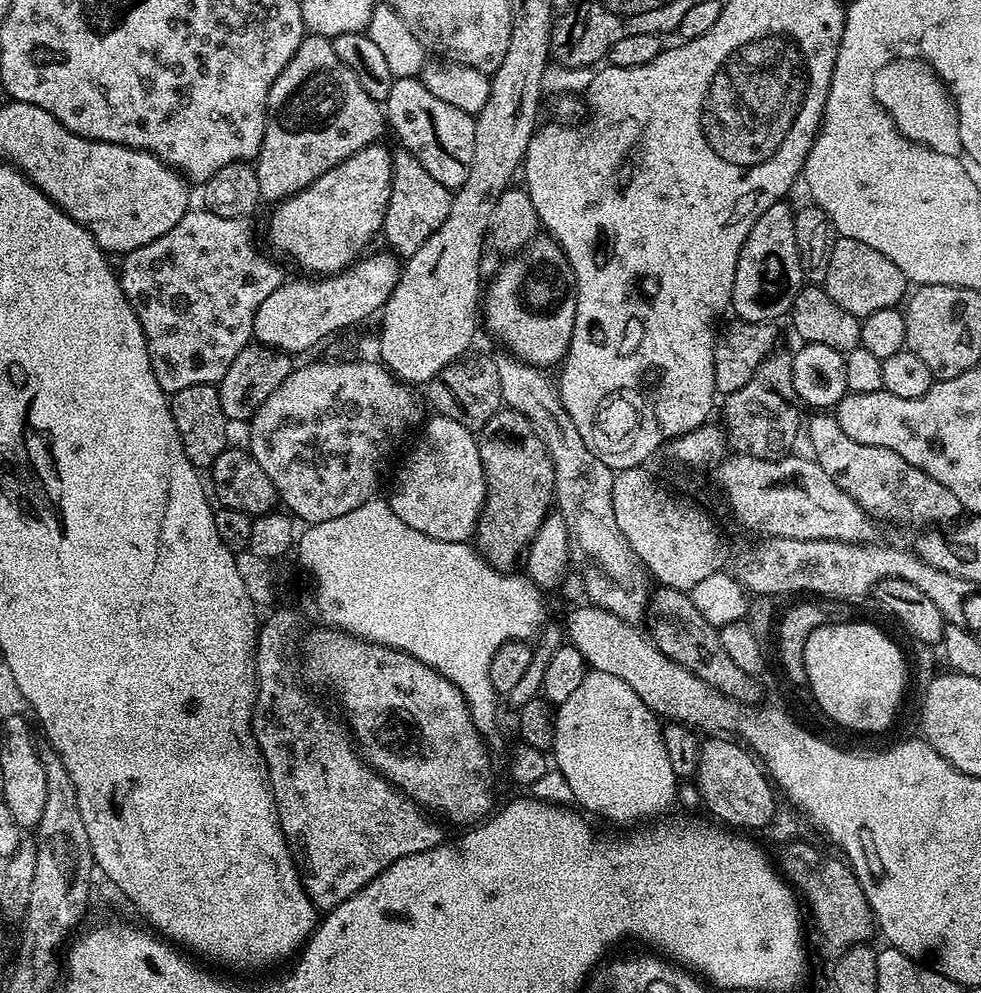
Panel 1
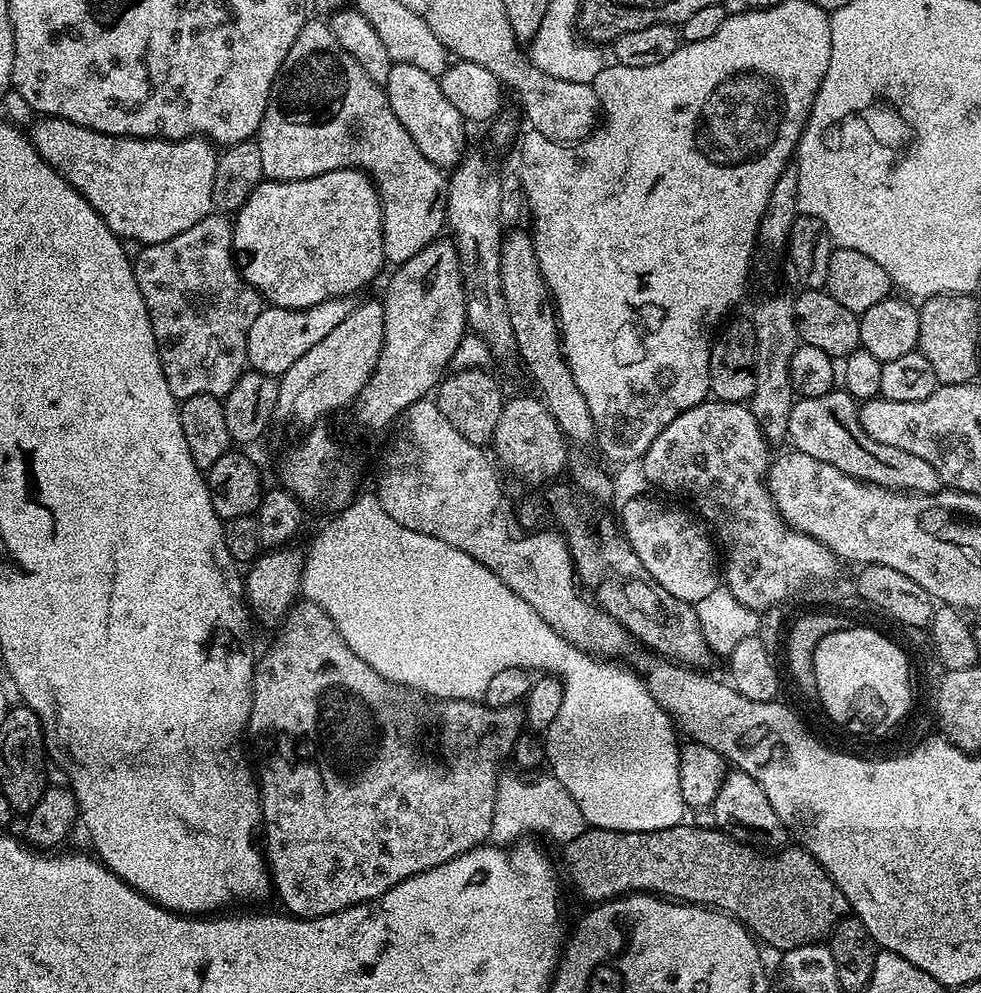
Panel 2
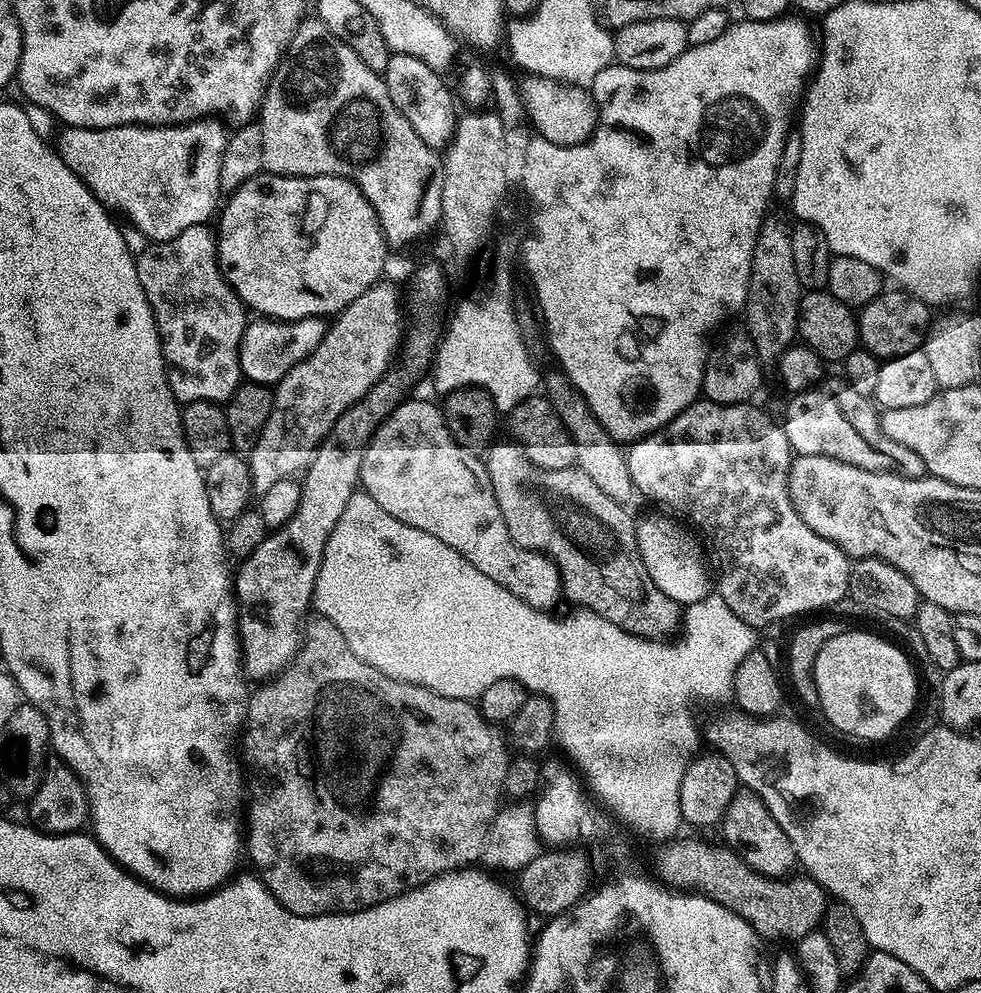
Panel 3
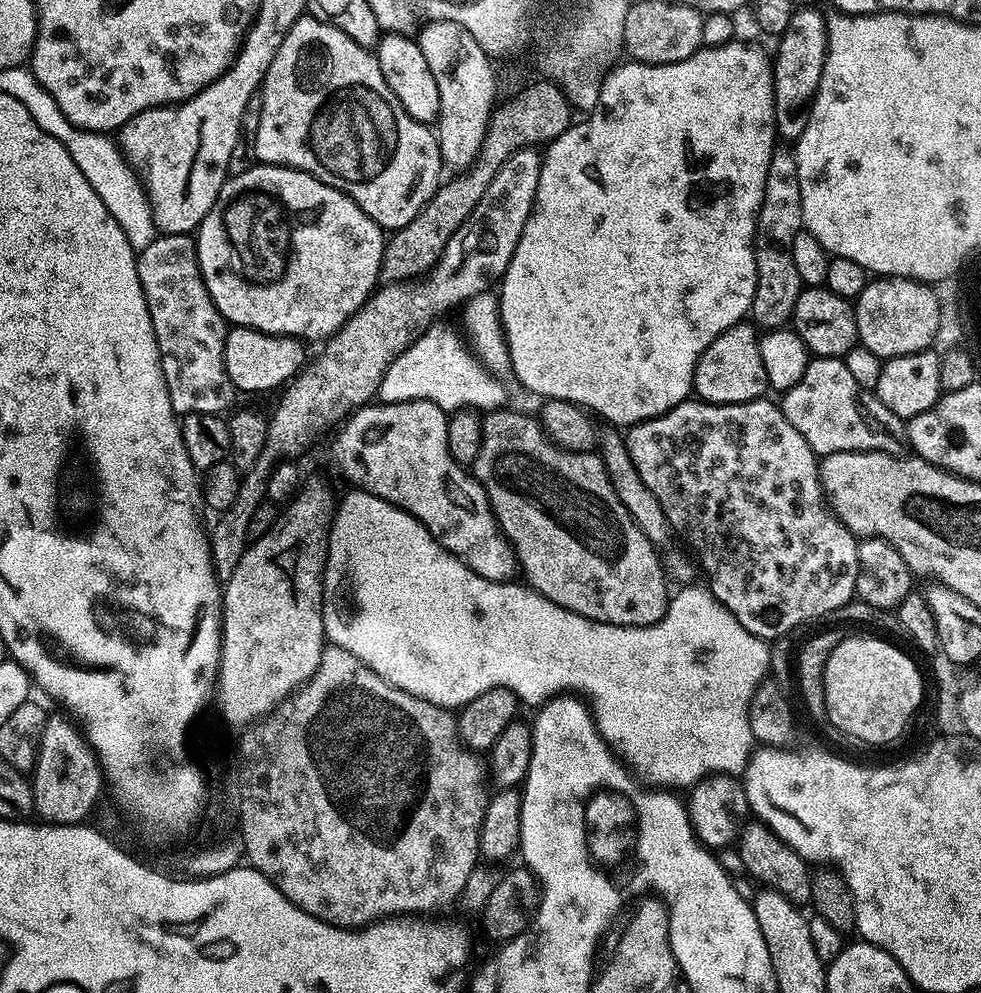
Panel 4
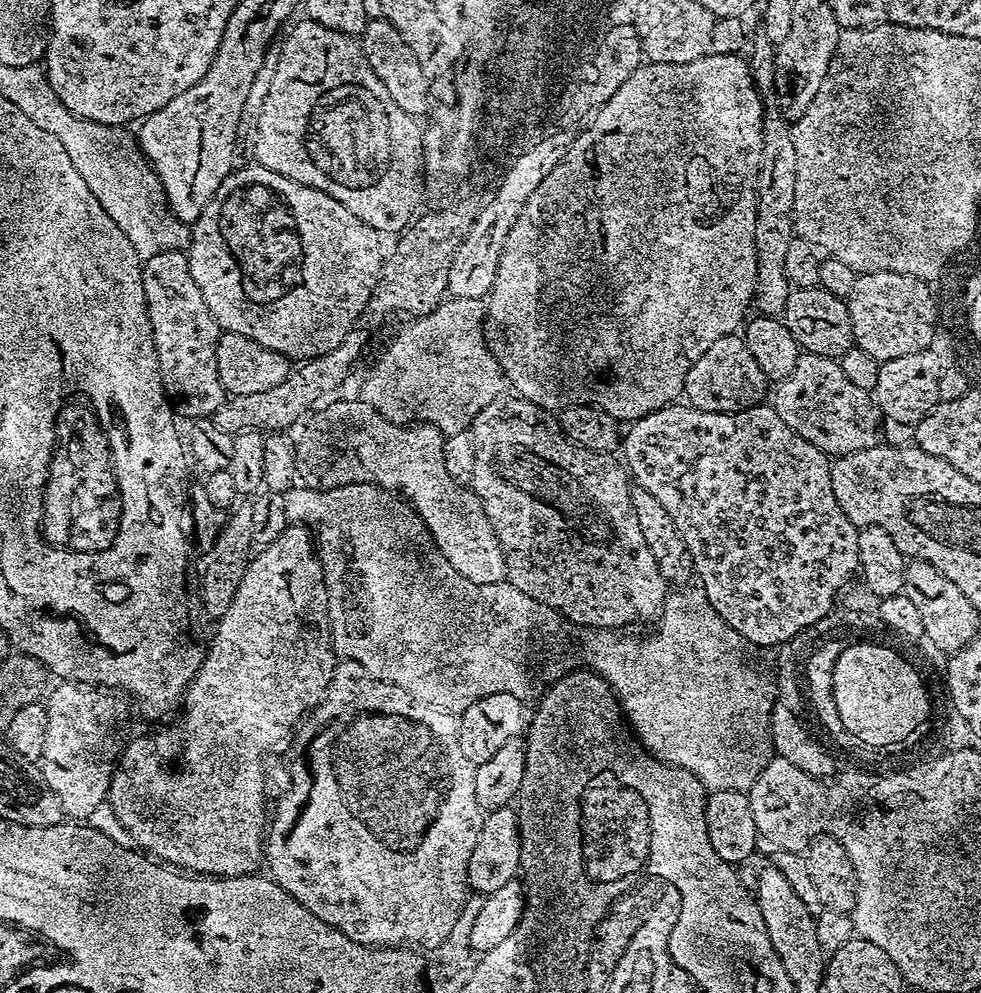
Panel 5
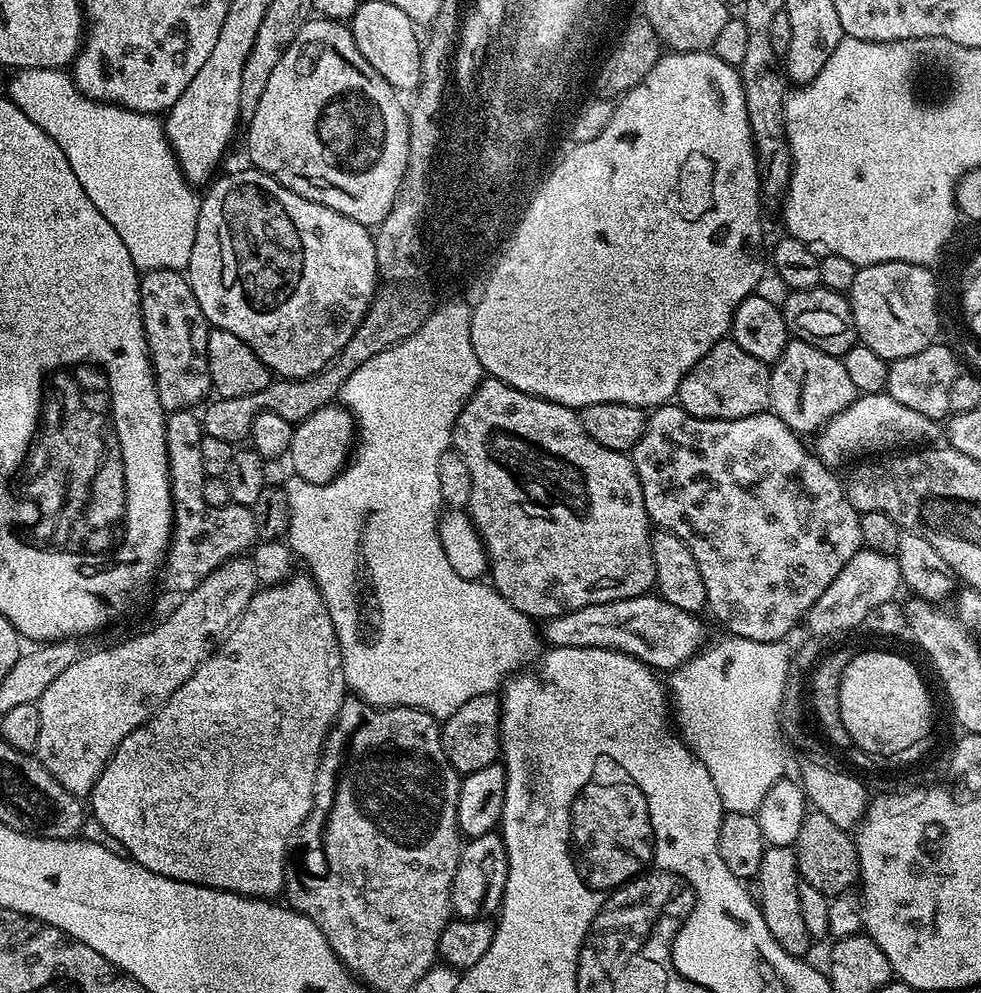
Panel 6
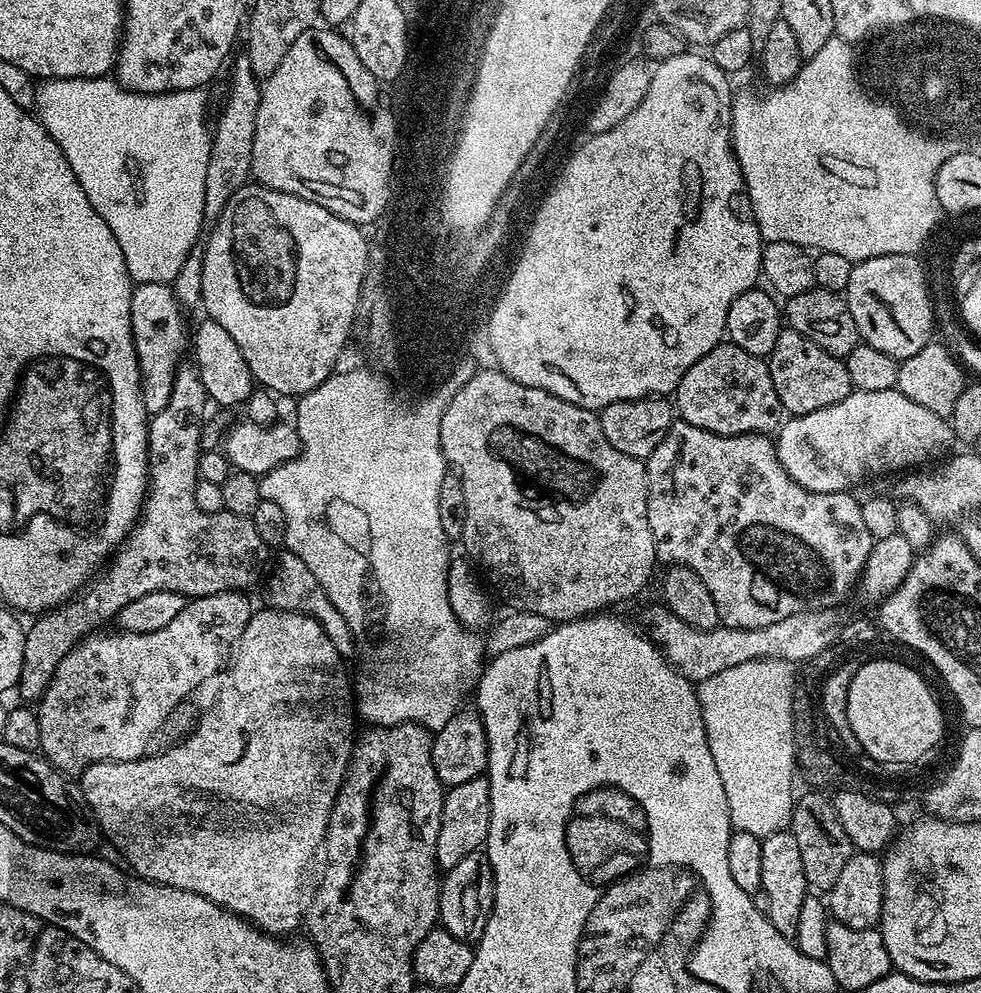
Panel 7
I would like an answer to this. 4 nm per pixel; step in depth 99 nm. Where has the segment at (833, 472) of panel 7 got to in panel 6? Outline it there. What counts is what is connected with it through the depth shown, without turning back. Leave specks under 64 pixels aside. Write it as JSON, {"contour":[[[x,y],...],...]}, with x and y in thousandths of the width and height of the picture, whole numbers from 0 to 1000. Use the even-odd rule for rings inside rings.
{"contour":[[[877,397],[865,411],[855,415],[846,426],[831,436],[830,457],[841,469],[853,469],[852,467],[860,467],[863,463],[872,464],[874,461],[885,461],[890,457],[916,452],[913,451],[916,447],[926,447],[929,443],[934,446],[931,448],[941,448],[949,444],[946,442],[953,437],[954,431],[955,424],[944,421],[944,417],[936,417],[936,413],[927,413],[919,409],[919,405],[911,405],[911,401],[903,397]]]}

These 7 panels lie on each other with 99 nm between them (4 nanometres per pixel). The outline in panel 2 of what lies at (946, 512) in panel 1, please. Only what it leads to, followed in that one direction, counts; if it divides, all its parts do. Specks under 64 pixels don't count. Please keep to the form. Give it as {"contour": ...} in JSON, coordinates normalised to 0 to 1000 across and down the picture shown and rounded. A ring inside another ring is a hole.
{"contour":[[[842,397],[837,399],[821,399],[812,402],[805,413],[805,425],[803,426],[803,443],[810,454],[818,457],[826,457],[826,461],[834,461],[834,465],[842,465],[858,477],[866,477],[872,483],[882,483],[885,487],[894,487],[900,491],[911,491],[915,495],[956,495],[959,494],[958,478],[956,473],[948,465],[935,461],[932,457],[924,457],[924,453],[914,453],[914,455],[887,455],[881,447],[879,441],[875,441],[869,431],[860,427],[852,427],[848,417],[844,415],[844,409],[839,403]]]}

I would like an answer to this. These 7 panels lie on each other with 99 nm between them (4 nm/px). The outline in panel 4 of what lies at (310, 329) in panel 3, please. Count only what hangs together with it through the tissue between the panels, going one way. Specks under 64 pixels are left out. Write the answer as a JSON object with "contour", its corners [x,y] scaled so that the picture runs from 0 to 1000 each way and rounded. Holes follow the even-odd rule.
{"contour":[[[233,329],[228,345],[230,377],[234,377],[234,385],[245,397],[288,392],[311,370],[309,349],[311,347],[301,338],[277,338],[262,330]]]}

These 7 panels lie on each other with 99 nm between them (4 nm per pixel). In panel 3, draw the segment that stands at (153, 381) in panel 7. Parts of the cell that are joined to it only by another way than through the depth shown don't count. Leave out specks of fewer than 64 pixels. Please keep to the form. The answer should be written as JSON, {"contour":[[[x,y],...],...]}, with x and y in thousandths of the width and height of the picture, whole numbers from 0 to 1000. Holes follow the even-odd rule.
{"contour":[[[212,226],[194,228],[194,232],[186,232],[181,240],[156,245],[151,248],[155,250],[139,258],[141,284],[149,296],[149,304],[153,304],[155,309],[171,373],[171,388],[179,406],[185,409],[198,405],[227,408],[247,386],[245,345],[249,331],[255,325],[255,318],[249,305],[241,299],[241,294],[224,275],[224,266],[220,263],[221,235],[214,231]]]}

